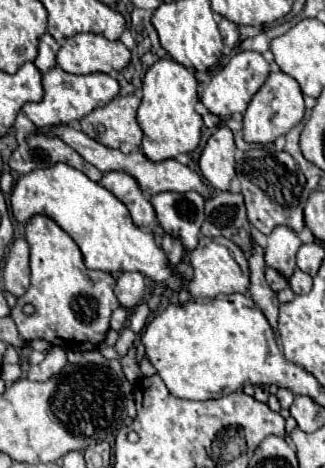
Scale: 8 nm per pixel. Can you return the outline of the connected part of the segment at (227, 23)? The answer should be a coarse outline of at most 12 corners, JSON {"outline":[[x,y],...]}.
{"outline":[[219,20],[223,44],[239,42],[239,28],[231,20]]}

